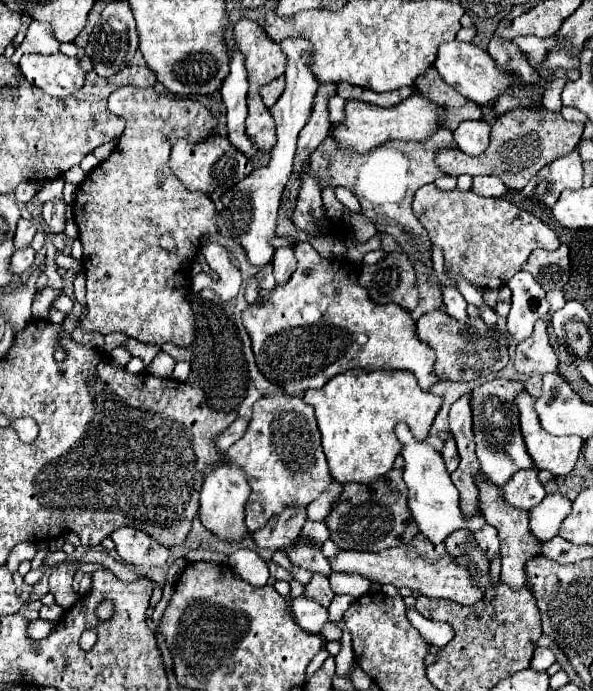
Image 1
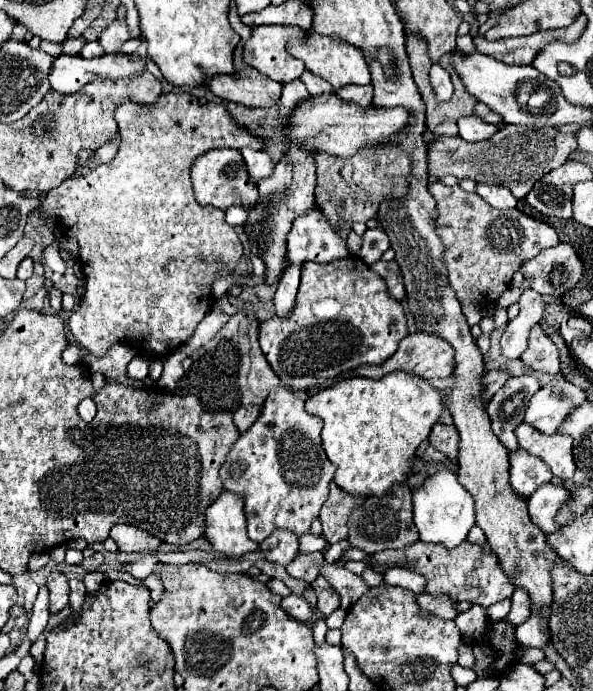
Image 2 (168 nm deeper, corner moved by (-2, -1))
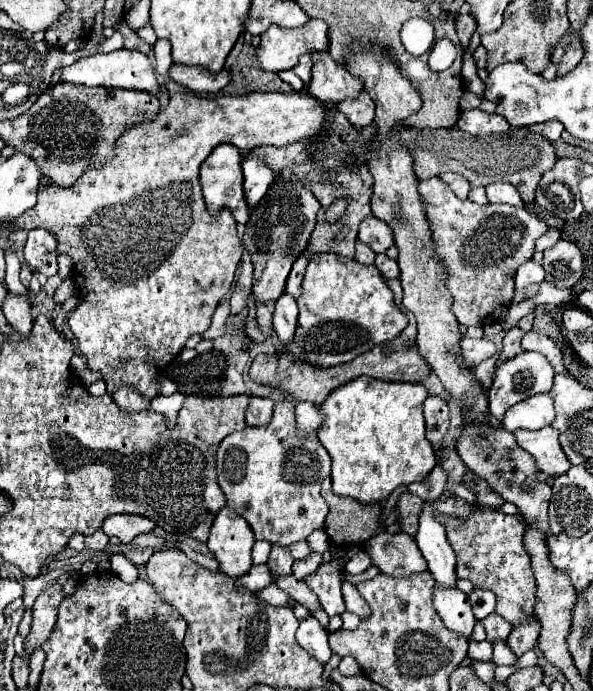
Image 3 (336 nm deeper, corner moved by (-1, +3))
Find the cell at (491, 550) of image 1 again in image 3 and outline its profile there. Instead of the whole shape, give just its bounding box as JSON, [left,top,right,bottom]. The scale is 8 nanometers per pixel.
[468,587,496,621]

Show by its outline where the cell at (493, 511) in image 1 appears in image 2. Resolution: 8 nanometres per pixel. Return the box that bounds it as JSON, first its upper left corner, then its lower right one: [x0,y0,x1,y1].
[507,587,531,625]

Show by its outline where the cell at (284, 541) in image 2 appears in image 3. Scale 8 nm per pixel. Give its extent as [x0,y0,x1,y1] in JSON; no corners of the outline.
[266,545,294,579]

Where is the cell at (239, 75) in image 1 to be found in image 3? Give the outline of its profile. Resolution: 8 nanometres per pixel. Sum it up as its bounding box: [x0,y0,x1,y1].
[242,155,274,209]

